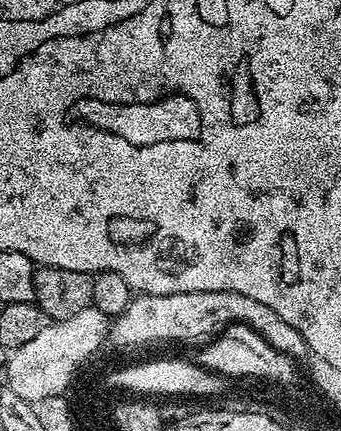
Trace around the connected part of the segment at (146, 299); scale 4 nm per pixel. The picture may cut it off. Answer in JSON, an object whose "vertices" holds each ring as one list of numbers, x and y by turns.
{"vertices":[[189,292,188,294,139,294,132,297,131,303,121,312,118,318,110,323,106,341,113,344,119,350,127,350,130,346,147,346,150,342,180,342,183,346,195,346,202,348,207,343,219,337,228,326,248,326,253,332,257,332,267,341,274,350,292,359,298,360,303,353,308,353,309,343,303,338,301,332,297,332,295,326,287,323,277,310,261,304,259,300,249,300,247,294,241,292]]}

